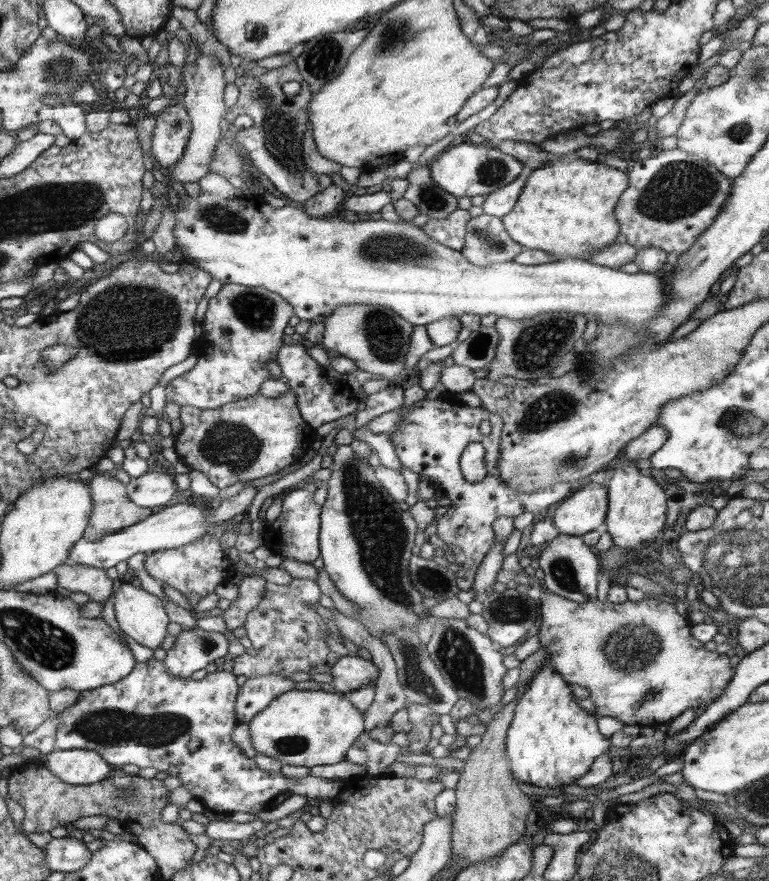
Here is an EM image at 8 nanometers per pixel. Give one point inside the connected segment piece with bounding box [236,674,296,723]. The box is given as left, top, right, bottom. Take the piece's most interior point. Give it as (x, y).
(257, 693)

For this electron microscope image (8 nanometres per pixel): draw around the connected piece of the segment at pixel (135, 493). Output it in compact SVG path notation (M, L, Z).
M144 474L139 478L131 478L127 485L127 494L141 508L152 508L168 504L174 496L174 482L166 474Z

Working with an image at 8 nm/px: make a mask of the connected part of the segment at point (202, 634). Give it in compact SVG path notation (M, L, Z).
M194 627L176 636L162 663L172 677L190 677L196 670L206 668L208 662L229 654L228 648L230 640L226 634Z

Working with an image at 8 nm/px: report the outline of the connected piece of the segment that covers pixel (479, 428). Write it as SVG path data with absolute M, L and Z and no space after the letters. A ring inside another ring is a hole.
M432 396L432 400L424 397L405 414L400 409L397 430L391 433L390 438L401 465L418 476L426 476L434 486L440 484L438 488L452 503L448 512L434 521L431 537L422 545L419 556L432 560L456 558L455 580L460 590L467 591L473 586L484 556L494 545L493 524L498 517L516 517L524 512L543 515L570 497L575 487L575 482L560 482L547 490L537 490L531 494L511 490L499 472L503 452L503 421L483 407L468 407L455 402L452 396ZM484 420L490 421L490 432L484 432ZM476 442L480 442L485 449L487 476L482 482L470 483L463 478L459 463L466 446Z

